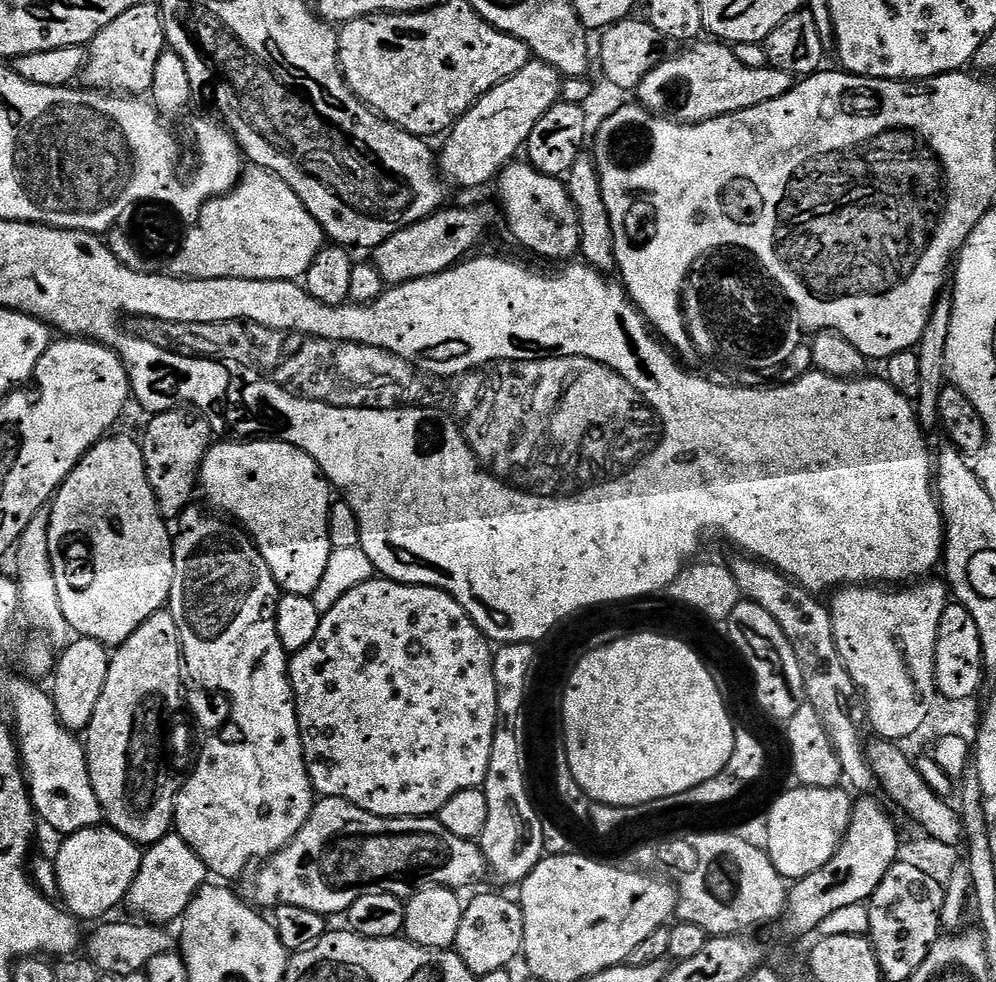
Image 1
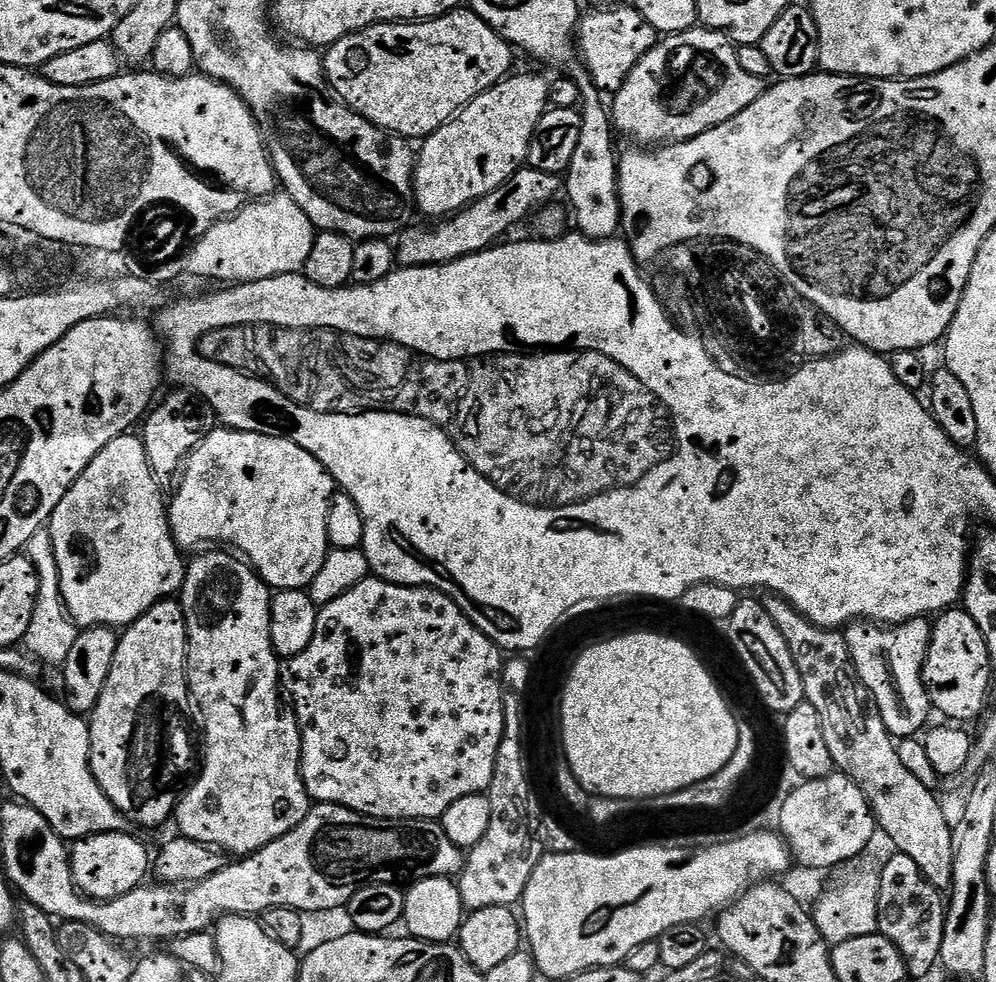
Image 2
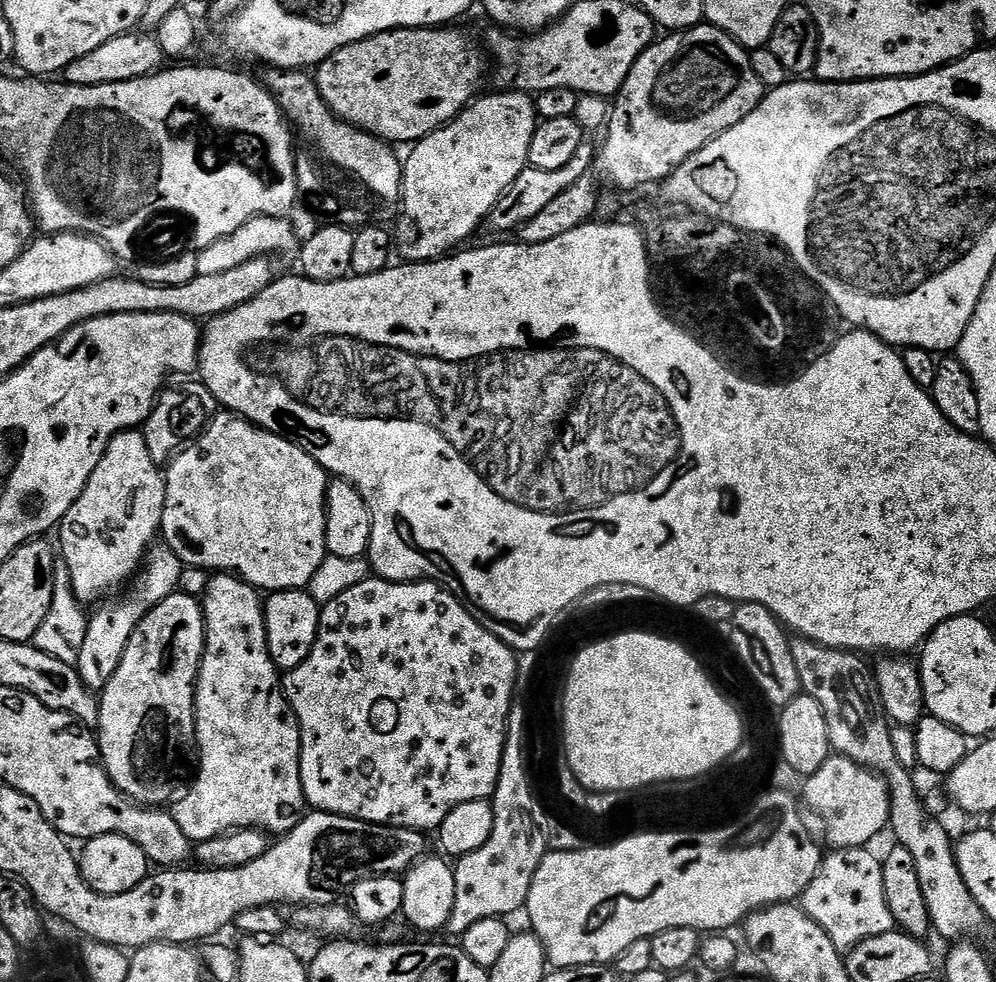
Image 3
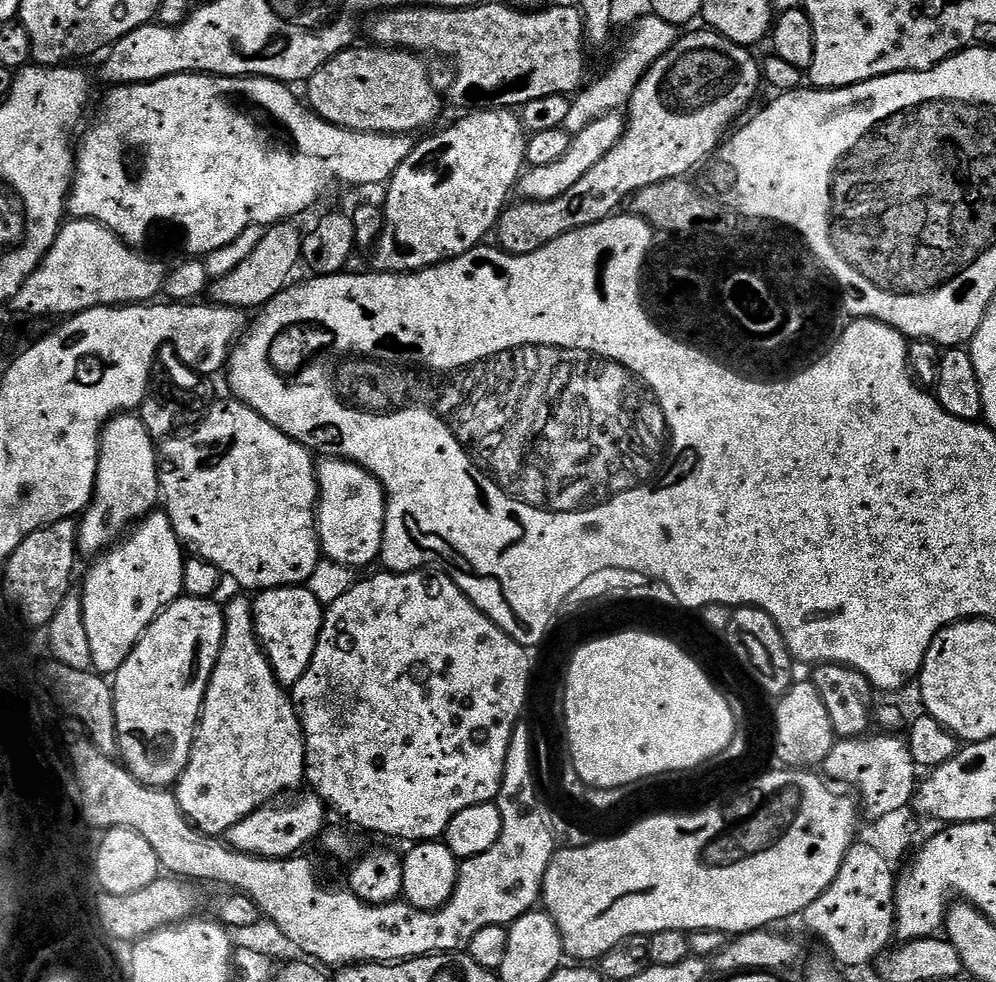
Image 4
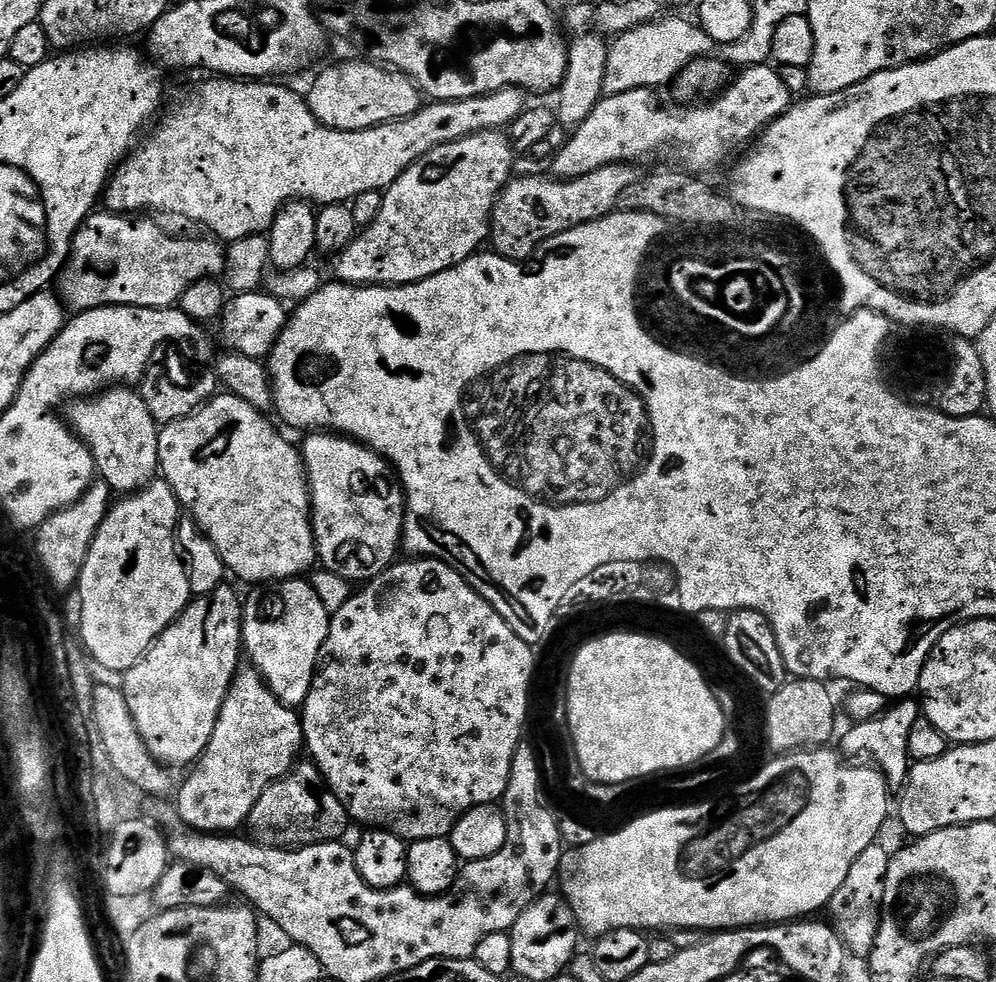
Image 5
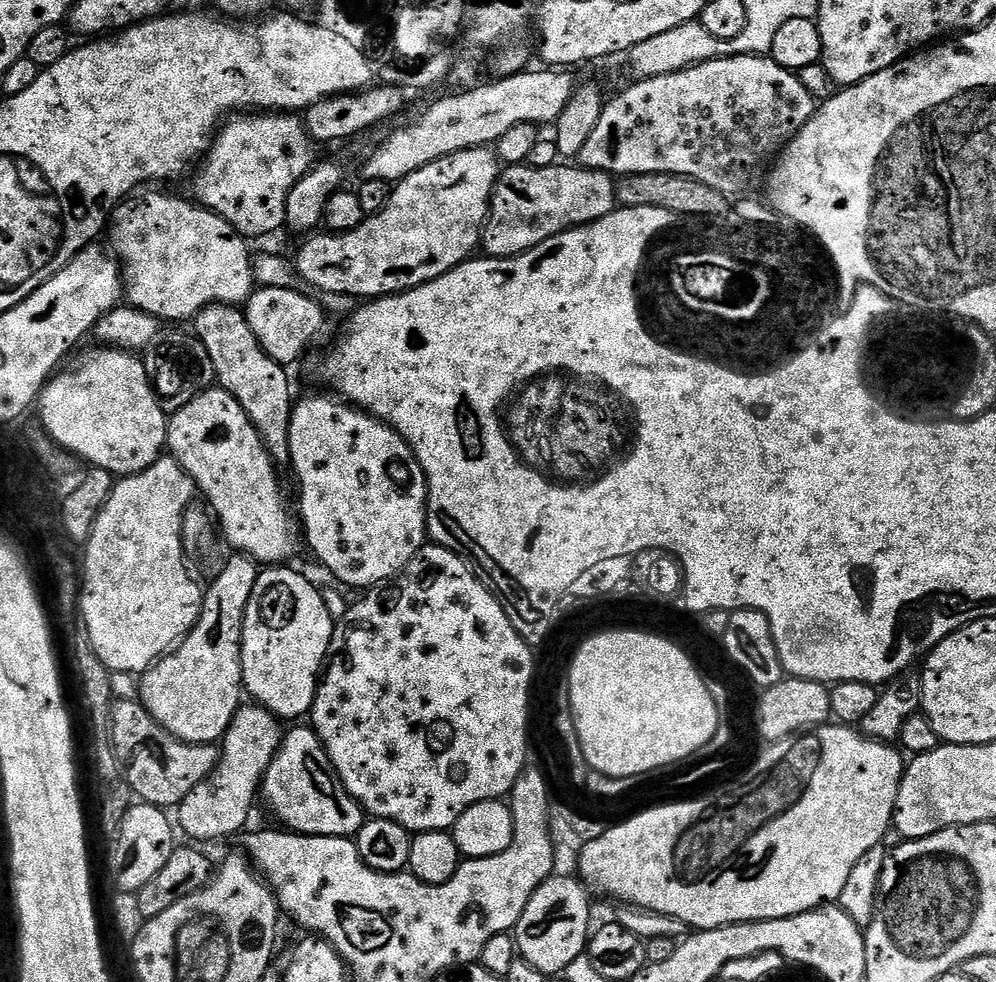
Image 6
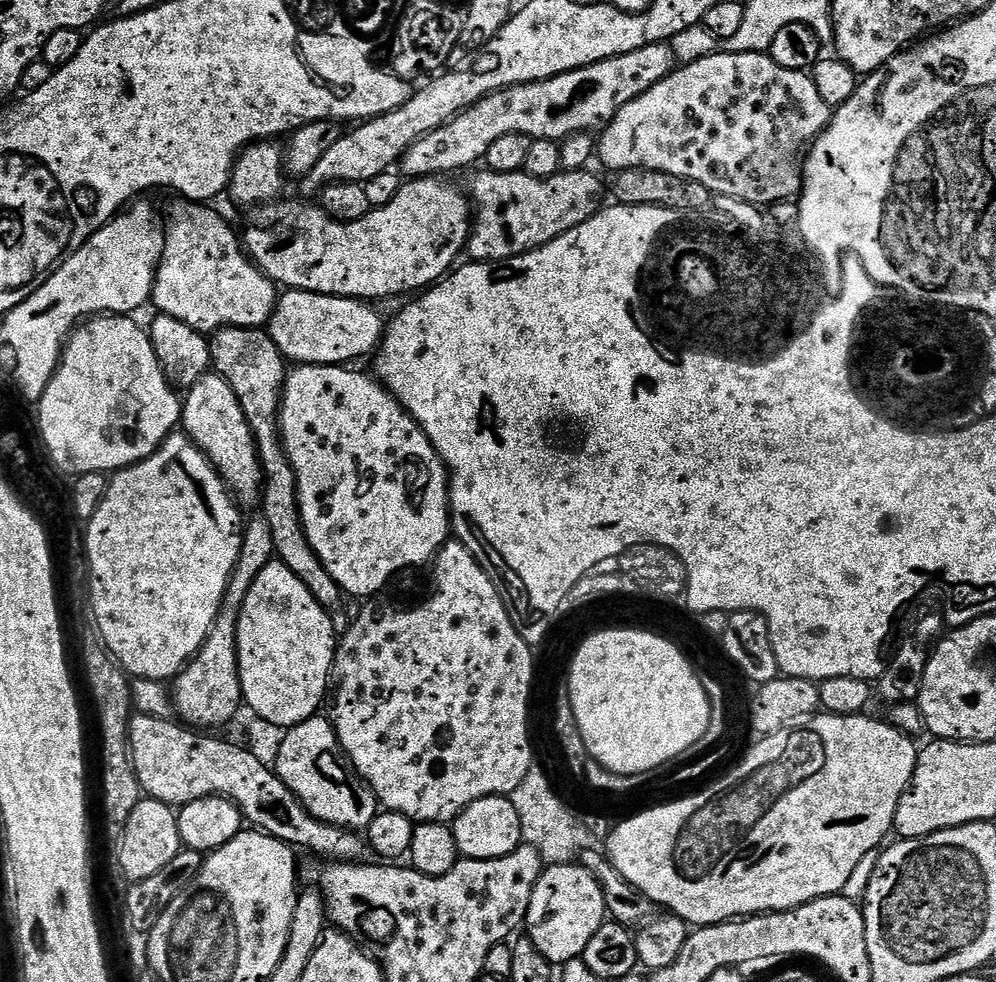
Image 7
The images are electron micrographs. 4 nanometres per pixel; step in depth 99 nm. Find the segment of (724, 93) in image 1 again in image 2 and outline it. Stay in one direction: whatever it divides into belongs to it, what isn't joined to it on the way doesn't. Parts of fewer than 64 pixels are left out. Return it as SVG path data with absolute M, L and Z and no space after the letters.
M697 26L686 32L665 35L638 61L634 70L630 70L626 82L611 97L611 121L621 137L629 136L640 146L681 144L690 138L698 138L698 134L706 134L706 130L714 130L714 126L722 126L722 122L730 122L730 118L742 114L746 106L758 102L765 90L764 80L742 70L737 45L725 33Z

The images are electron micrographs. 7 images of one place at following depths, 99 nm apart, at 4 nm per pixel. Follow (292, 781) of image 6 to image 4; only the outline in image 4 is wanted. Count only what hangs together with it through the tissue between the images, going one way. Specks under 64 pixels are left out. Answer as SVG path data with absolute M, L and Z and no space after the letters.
M297 795L292 798L297 798L297 800L292 800L289 804L273 802L256 812L251 812L249 816L242 818L242 822L230 826L230 830L226 833L226 842L231 848L242 854L250 854L263 860L286 860L290 856L303 853L304 847L320 831L322 831L321 833L325 831L324 812L326 813L326 805L319 796L307 795Z

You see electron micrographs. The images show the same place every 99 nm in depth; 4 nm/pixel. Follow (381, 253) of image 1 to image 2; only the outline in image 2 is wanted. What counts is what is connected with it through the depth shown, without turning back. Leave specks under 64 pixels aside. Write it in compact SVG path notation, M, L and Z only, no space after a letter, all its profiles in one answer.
M527 166L517 170L498 190L488 196L475 200L467 208L441 219L433 228L409 227L399 233L395 241L396 262L402 268L429 268L435 264L449 264L467 256L473 256L503 241L504 236L515 224L531 217L541 208L553 203L562 192L562 180L557 174L546 174Z

